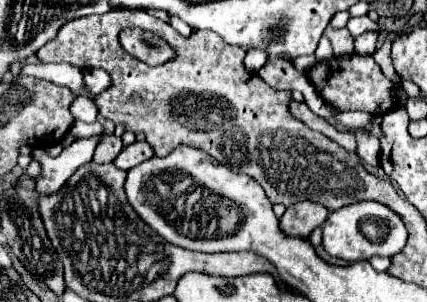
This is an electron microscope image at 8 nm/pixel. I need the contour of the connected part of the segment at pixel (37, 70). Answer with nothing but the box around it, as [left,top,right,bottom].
[21,63,95,97]

